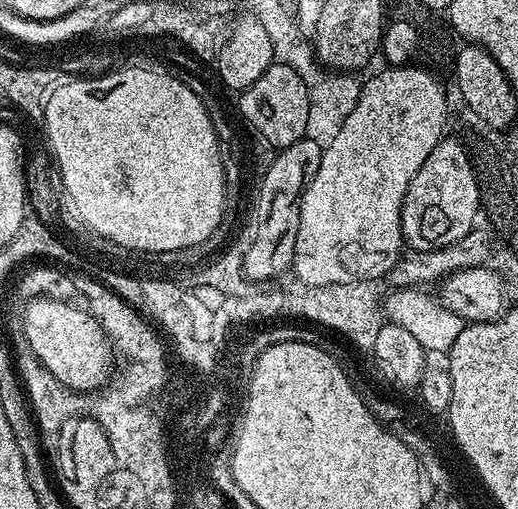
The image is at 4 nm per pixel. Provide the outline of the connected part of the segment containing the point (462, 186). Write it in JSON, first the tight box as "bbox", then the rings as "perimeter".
{"bbox":[402,137,480,251],"perimeter":[[[443,137],[436,149],[428,153],[428,161],[420,165],[420,173],[412,177],[408,185],[408,193],[402,206],[402,237],[405,246],[412,251],[427,251],[440,249],[444,245],[452,245],[452,241],[467,238],[474,227],[474,218],[480,215],[480,200],[478,198],[478,175],[474,172],[474,160],[471,152],[458,139]]]}

